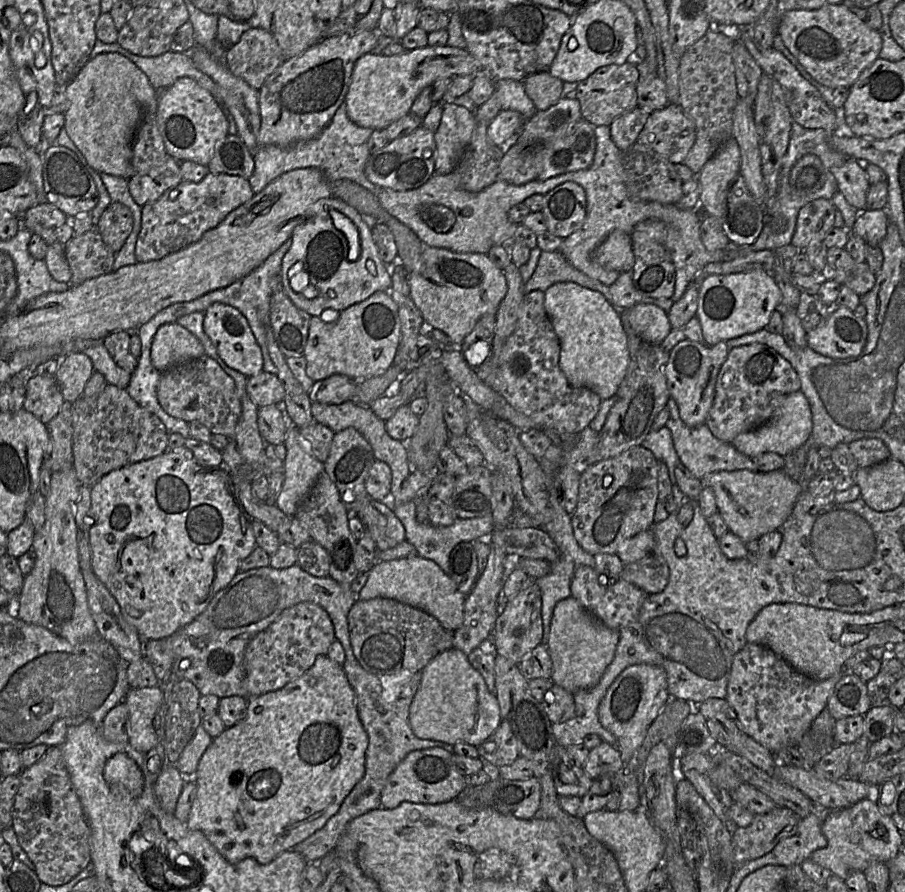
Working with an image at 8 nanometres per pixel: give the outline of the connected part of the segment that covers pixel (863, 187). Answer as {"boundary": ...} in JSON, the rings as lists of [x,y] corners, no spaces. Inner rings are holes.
{"boundary":[[[848,159],[841,167],[831,168],[830,172],[835,177],[840,191],[847,202],[859,211],[864,210],[870,183],[862,163]]]}

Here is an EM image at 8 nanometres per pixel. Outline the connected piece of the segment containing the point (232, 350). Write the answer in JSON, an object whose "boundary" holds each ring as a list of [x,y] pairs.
{"boundary":[[[214,303],[204,312],[203,329],[222,360],[232,369],[251,377],[263,371],[262,351],[244,315],[235,307]]]}

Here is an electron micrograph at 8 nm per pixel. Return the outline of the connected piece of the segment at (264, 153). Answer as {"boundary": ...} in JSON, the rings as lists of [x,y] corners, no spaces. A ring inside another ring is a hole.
{"boundary":[[[346,103],[340,105],[331,122],[321,133],[306,141],[288,147],[277,145],[259,146],[255,152],[255,168],[249,179],[254,193],[261,192],[269,183],[285,172],[297,168],[318,168],[329,182],[347,179],[369,190],[371,193],[377,186],[371,183],[365,174],[365,164],[370,156],[367,141],[374,130],[356,125],[347,114]]]}

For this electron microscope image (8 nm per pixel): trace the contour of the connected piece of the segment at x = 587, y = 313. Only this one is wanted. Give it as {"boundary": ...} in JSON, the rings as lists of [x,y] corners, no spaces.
{"boundary":[[[561,282],[545,291],[544,307],[559,338],[559,365],[568,382],[595,392],[602,401],[614,396],[630,363],[627,334],[619,312],[600,292],[573,282]]]}

